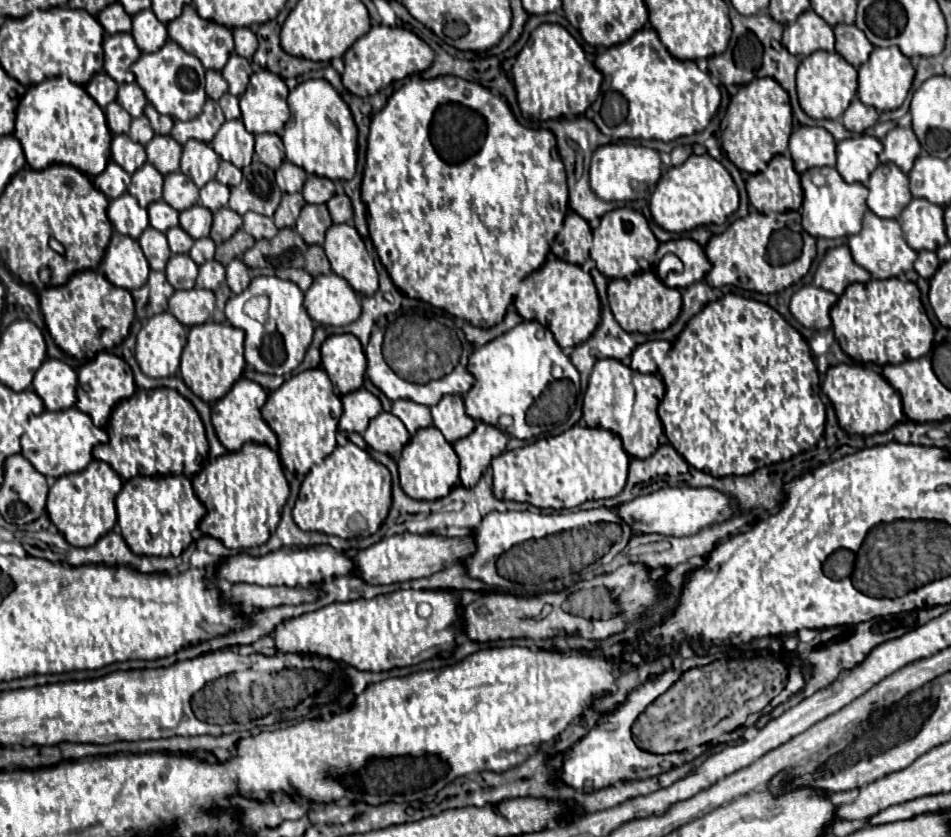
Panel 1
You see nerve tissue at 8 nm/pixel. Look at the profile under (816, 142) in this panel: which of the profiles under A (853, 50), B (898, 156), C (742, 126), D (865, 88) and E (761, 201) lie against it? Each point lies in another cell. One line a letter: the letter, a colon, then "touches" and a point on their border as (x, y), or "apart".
A: apart
B: apart
C: touches (788, 139)
D: apart
E: touches (793, 163)

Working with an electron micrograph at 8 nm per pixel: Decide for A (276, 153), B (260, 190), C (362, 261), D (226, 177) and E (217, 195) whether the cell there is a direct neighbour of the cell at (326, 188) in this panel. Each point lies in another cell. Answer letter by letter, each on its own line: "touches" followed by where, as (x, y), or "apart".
A: apart
B: apart
C: apart
D: apart
E: apart

